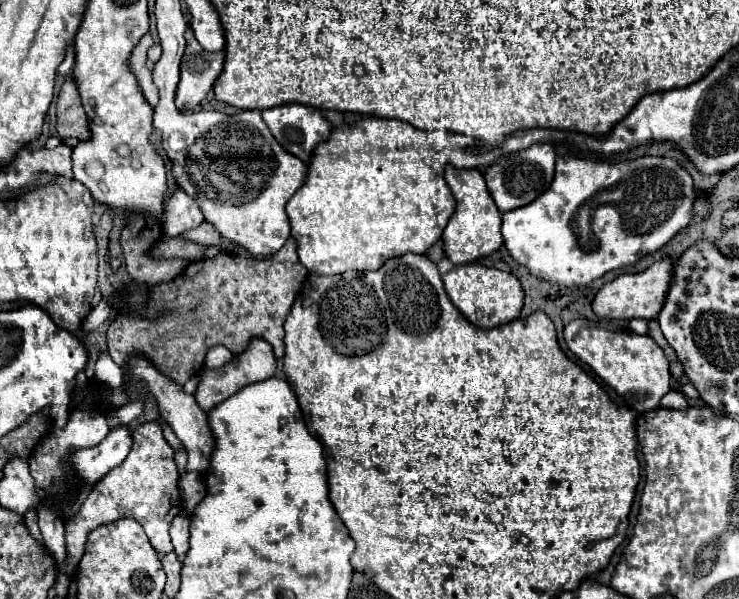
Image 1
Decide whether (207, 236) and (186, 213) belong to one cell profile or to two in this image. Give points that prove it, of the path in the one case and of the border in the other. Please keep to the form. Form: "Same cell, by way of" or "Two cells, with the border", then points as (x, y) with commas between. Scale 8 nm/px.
Two cells, with the border (182, 236), (186, 231), (198, 228), (205, 220)

